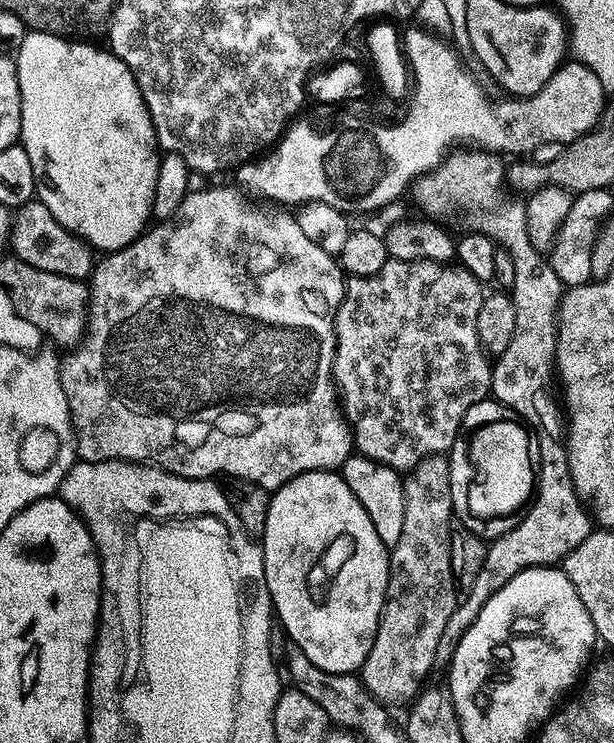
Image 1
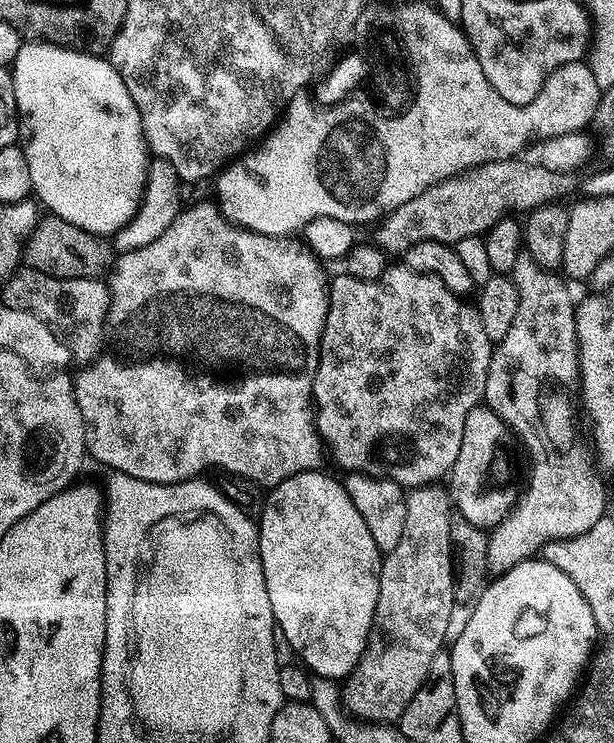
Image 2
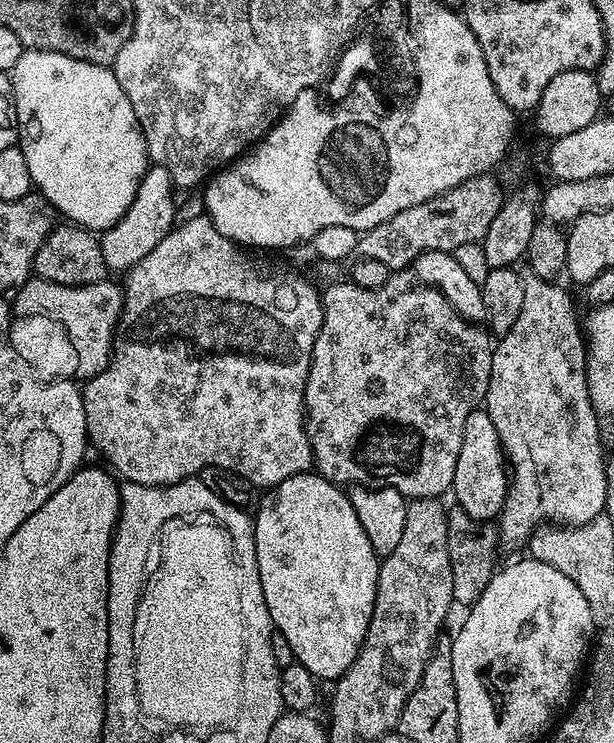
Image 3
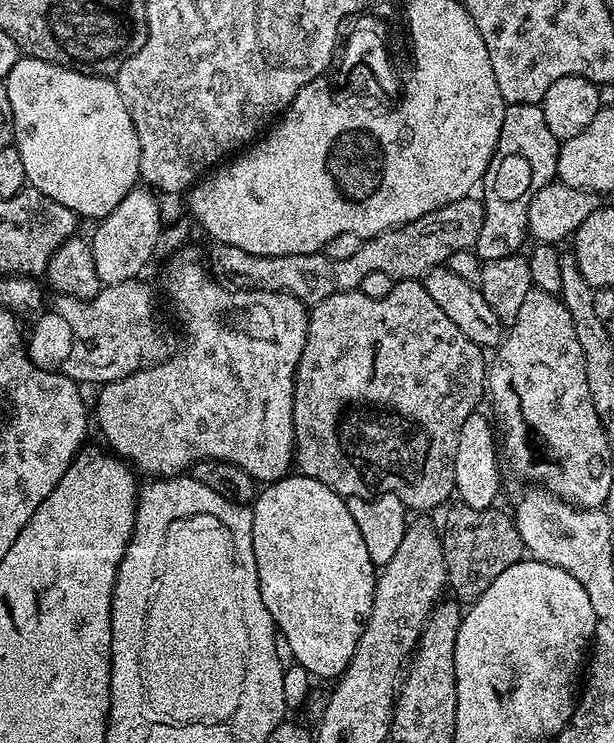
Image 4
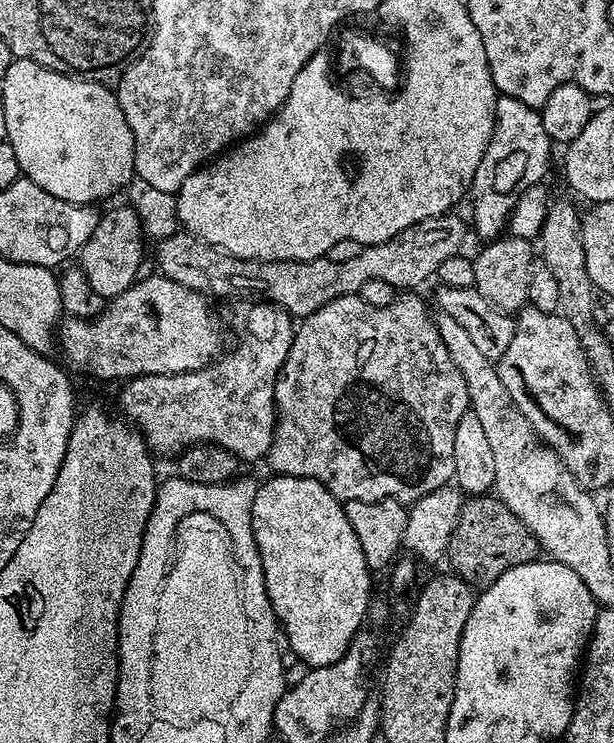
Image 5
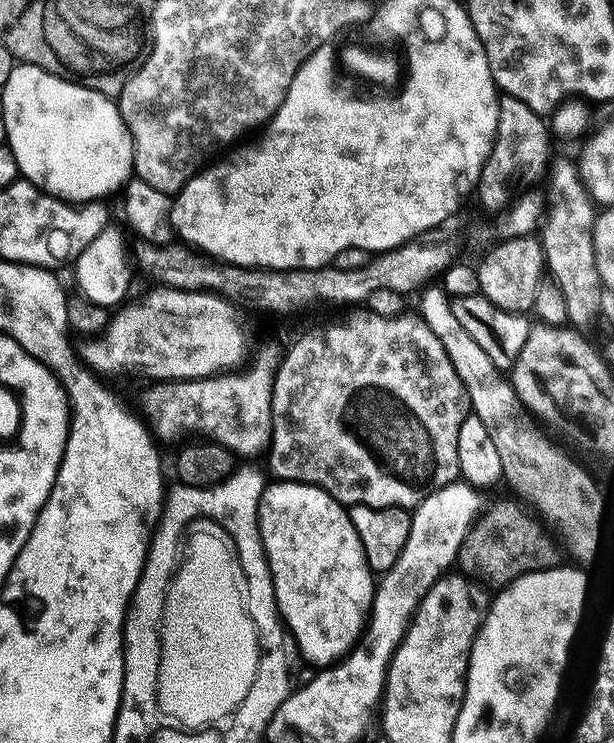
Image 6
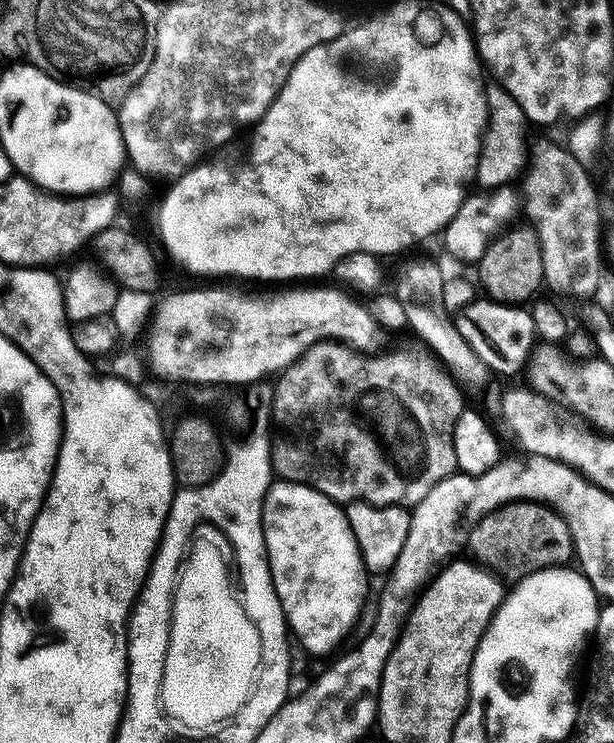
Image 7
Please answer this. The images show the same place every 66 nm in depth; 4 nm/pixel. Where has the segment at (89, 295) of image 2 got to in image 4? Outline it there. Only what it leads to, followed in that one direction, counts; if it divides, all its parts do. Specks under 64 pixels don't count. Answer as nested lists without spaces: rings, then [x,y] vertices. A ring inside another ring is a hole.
[[[135,278],[121,284],[104,284],[100,293],[89,300],[62,295],[55,297],[54,310],[66,318],[73,330],[73,350],[70,362],[63,365],[64,375],[81,386],[103,386],[121,380],[157,359],[152,288],[141,280]]]

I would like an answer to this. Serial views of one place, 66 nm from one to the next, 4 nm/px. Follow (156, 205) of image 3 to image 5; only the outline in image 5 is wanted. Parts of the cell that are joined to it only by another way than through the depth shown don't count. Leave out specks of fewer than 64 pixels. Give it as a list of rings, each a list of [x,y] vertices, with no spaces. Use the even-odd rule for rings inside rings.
[[[124,204],[124,207],[110,211],[100,216],[100,222],[95,227],[94,234],[84,243],[80,251],[80,267],[87,276],[95,295],[104,296],[109,300],[125,292],[139,275],[138,268],[142,262],[142,238],[144,231],[140,218],[134,209]]]

